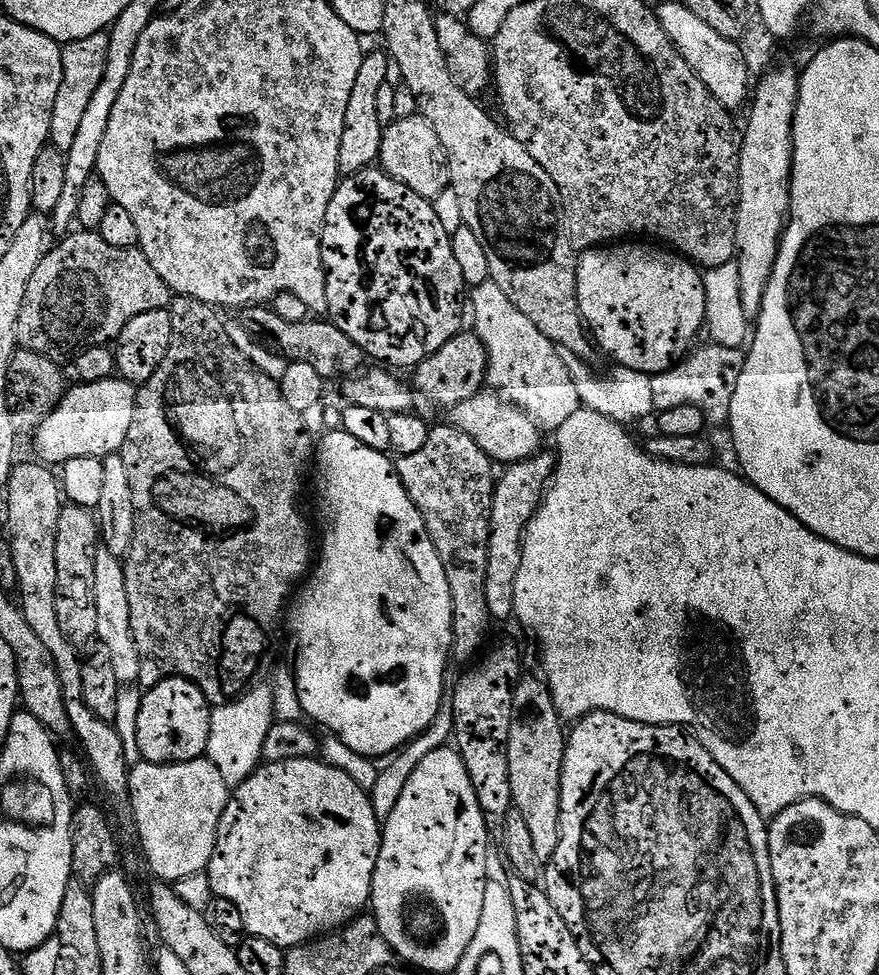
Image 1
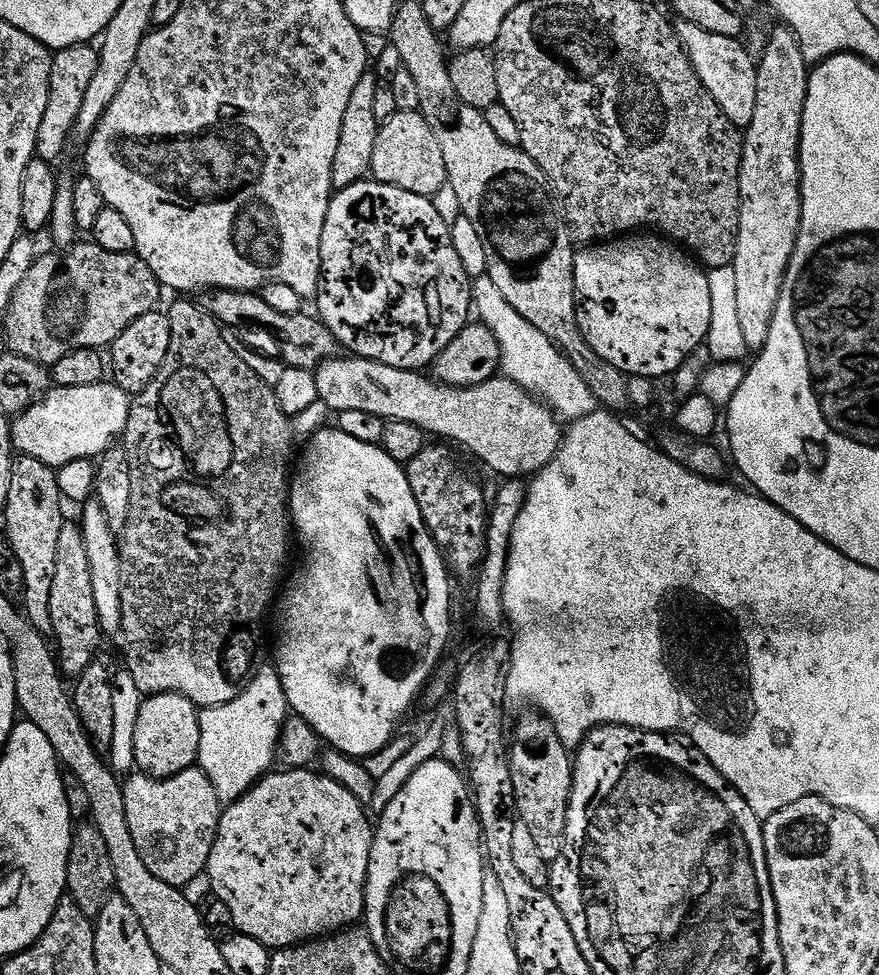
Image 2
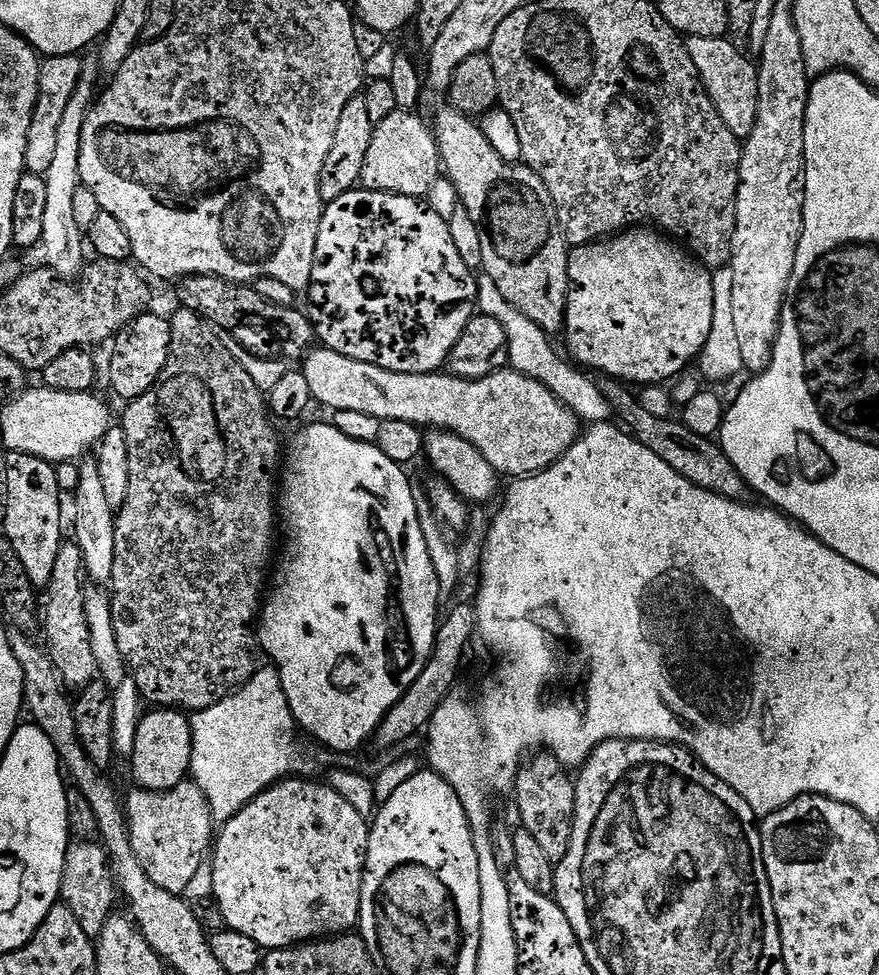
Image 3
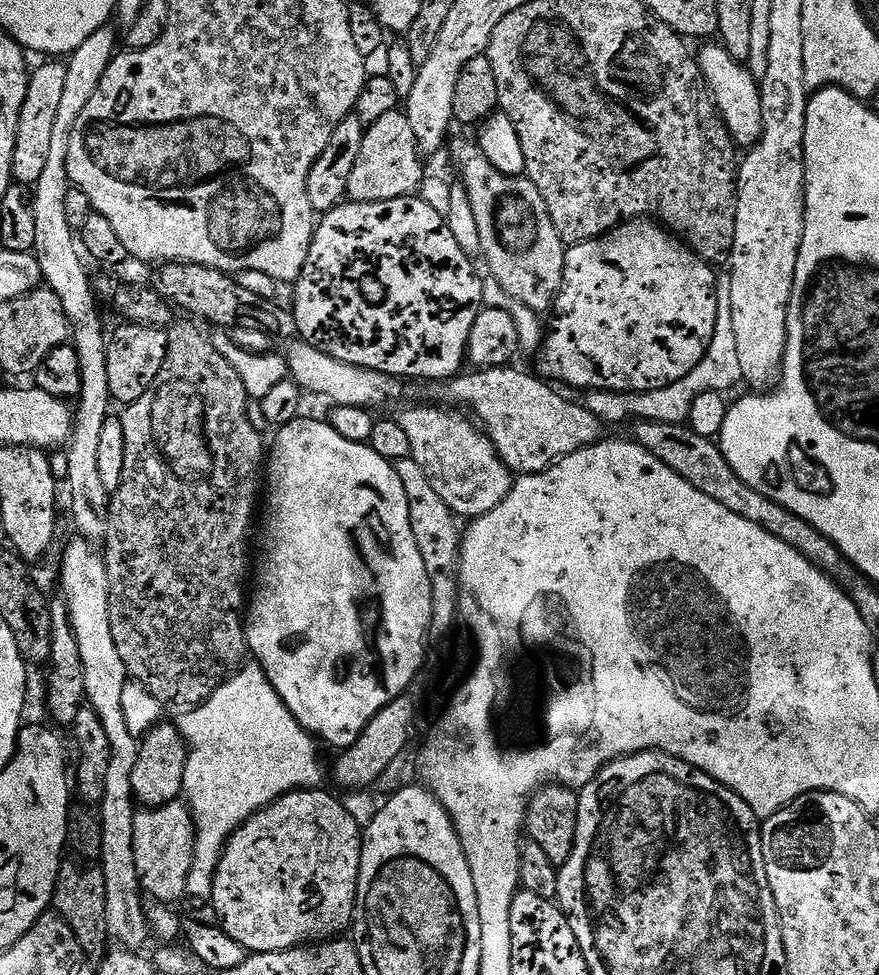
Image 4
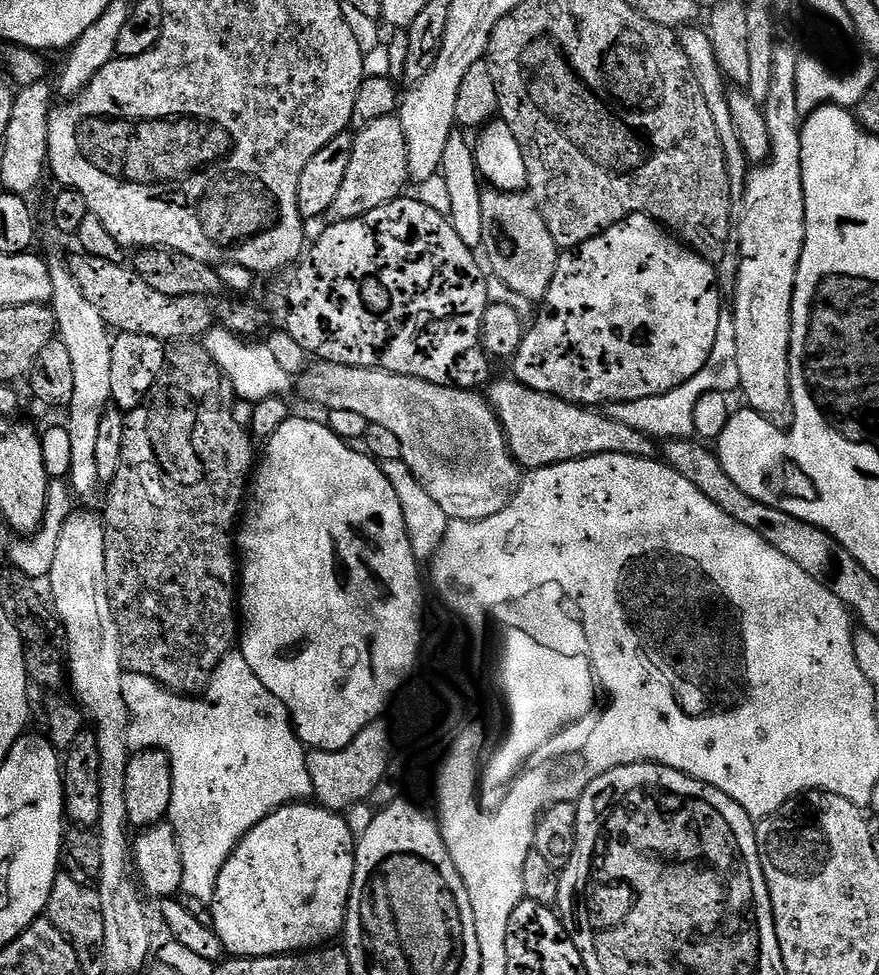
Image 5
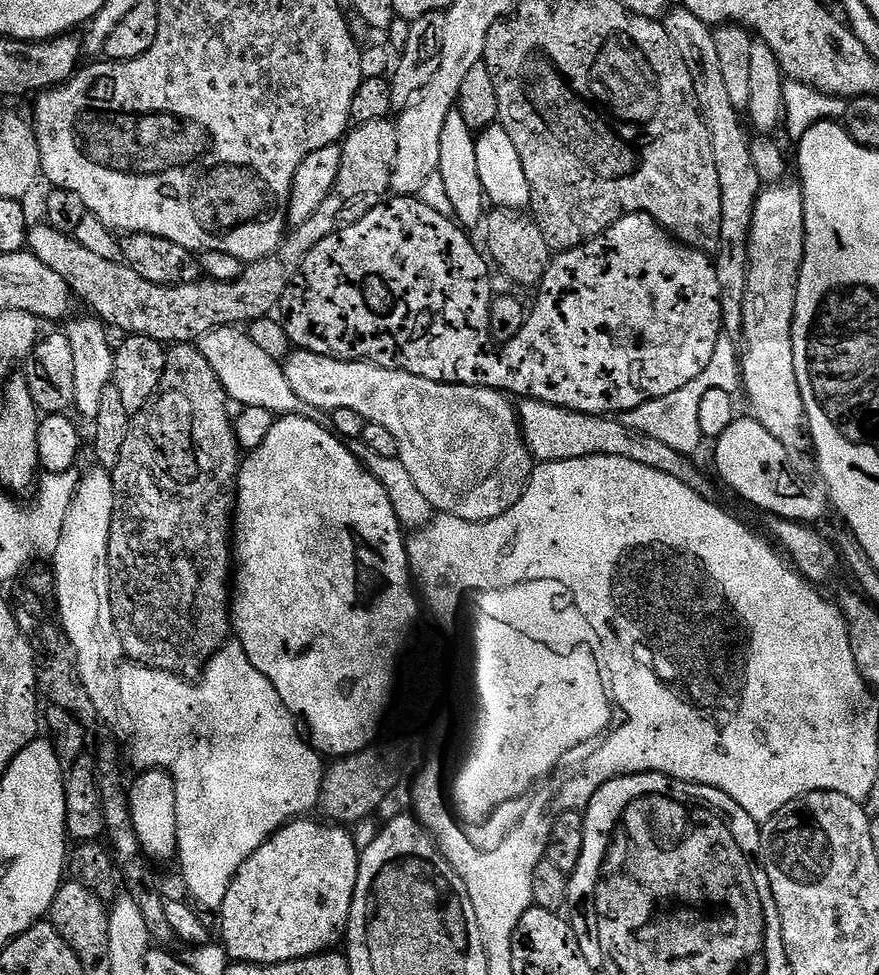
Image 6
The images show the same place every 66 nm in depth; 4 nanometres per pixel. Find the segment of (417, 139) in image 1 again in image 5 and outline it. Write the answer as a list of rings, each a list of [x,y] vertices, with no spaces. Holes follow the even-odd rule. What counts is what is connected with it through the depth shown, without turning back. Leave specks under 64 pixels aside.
[[[399,115],[374,118],[374,122],[363,125],[359,131],[352,141],[350,162],[346,166],[346,178],[342,178],[339,198],[326,209],[333,221],[349,219],[350,213],[352,216],[362,216],[391,200],[401,199],[403,192],[400,191],[404,183],[410,180],[408,143],[406,134],[402,134]],[[348,200],[352,200],[352,204]]]

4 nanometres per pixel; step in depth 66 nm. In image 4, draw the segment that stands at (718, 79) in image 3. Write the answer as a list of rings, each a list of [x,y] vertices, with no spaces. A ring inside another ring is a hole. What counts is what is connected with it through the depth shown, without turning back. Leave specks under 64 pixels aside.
[[[708,42],[698,52],[700,72],[708,83],[708,92],[716,103],[716,110],[723,120],[726,130],[732,135],[737,149],[753,148],[762,138],[762,98],[757,77],[752,75],[747,63],[736,60],[724,45],[719,42]]]

